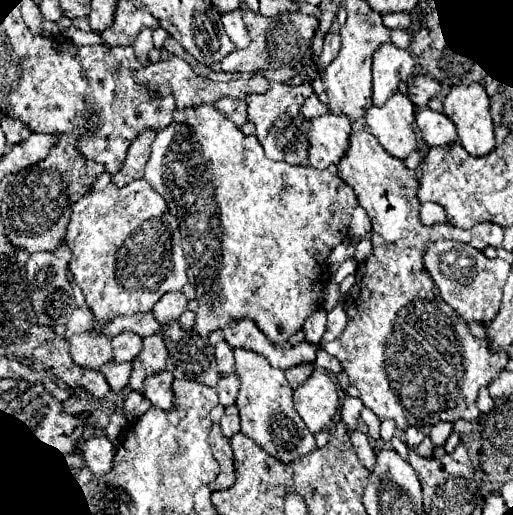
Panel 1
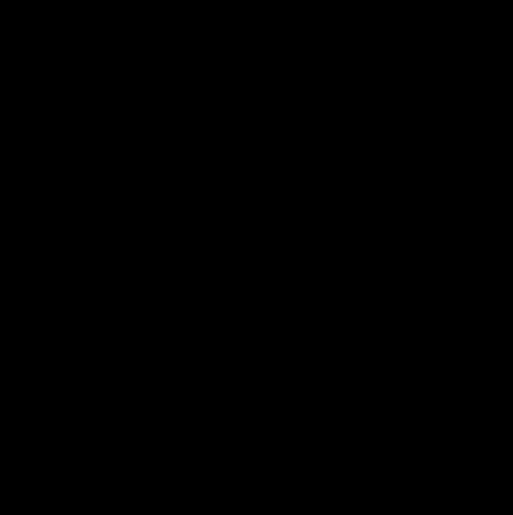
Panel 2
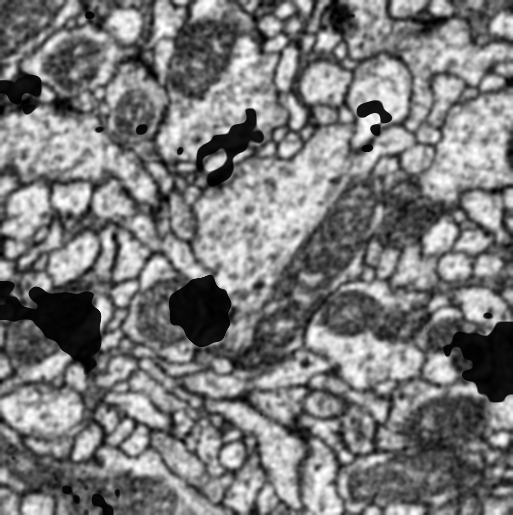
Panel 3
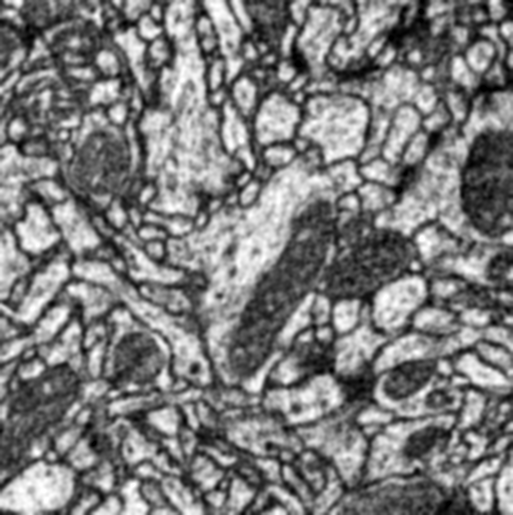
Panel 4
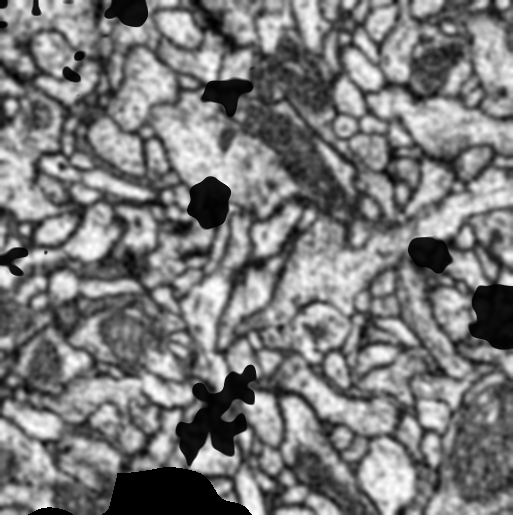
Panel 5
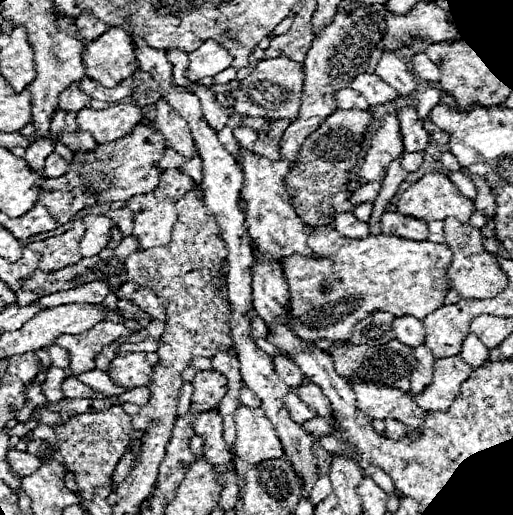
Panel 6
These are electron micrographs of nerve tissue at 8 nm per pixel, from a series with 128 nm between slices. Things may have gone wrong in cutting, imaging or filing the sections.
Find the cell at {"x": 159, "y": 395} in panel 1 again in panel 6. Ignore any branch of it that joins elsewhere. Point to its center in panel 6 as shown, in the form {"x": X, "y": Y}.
{"x": 300, "y": 413}

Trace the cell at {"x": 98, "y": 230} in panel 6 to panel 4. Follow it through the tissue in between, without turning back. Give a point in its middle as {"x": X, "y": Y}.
{"x": 165, "y": 420}

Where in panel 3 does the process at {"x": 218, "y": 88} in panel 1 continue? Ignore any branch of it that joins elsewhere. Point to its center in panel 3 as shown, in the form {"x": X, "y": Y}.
{"x": 282, "y": 452}

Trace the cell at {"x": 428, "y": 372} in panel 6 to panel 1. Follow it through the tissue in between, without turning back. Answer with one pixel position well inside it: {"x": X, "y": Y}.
{"x": 226, "y": 390}

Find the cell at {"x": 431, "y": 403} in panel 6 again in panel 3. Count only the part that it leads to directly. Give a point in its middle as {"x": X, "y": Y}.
{"x": 486, "y": 208}

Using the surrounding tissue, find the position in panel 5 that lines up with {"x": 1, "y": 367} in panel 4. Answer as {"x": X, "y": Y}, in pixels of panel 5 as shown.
{"x": 257, "y": 485}

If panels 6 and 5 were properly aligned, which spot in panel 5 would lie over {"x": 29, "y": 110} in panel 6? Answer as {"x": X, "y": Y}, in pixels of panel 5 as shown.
{"x": 312, "y": 490}

